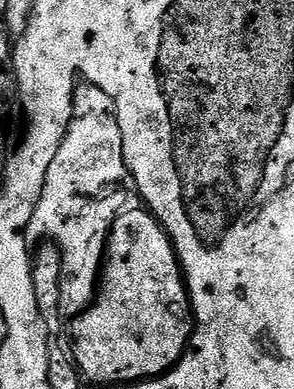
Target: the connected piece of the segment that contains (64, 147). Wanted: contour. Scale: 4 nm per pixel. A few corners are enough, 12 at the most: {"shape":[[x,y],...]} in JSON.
{"shape":[[75,90],[26,231],[61,251],[59,316],[97,296],[129,177],[115,114]]}

